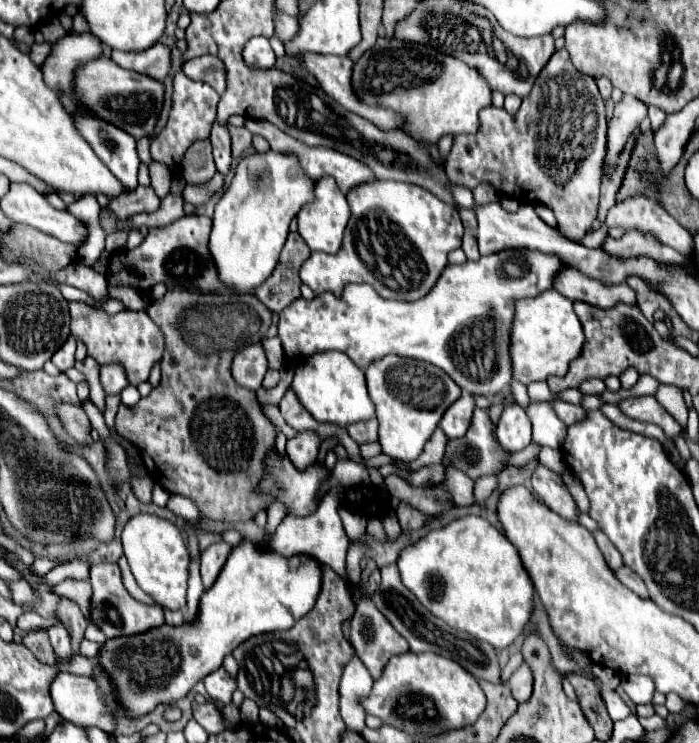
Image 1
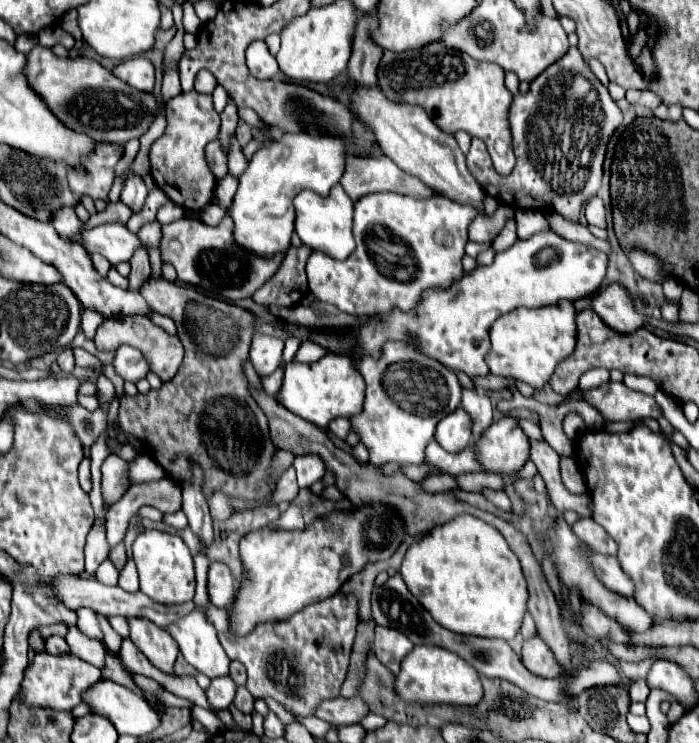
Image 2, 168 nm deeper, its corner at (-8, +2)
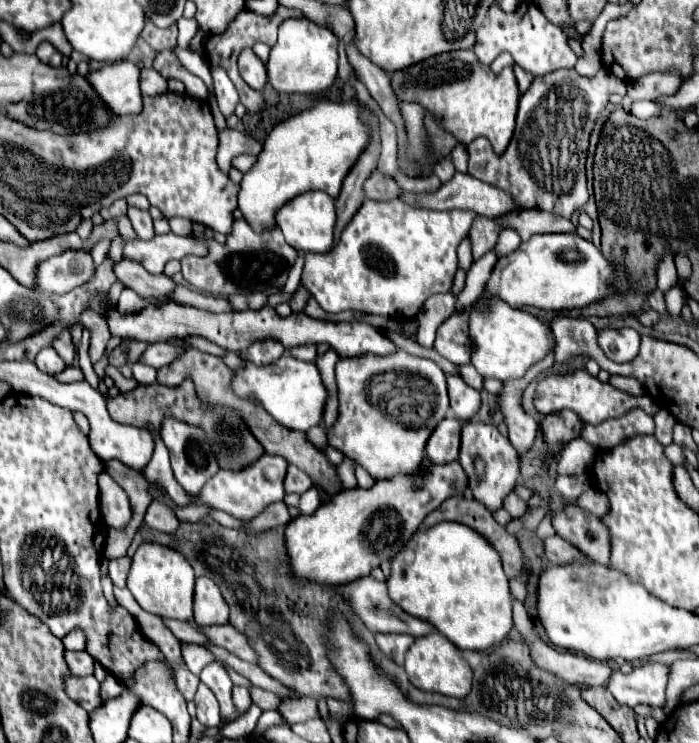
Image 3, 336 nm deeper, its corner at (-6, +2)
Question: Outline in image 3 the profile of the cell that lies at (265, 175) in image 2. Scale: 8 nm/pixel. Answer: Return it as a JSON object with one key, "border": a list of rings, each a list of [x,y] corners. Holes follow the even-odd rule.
{"border":[[[318,102],[310,110],[276,124],[254,166],[240,182],[238,208],[242,216],[254,232],[266,232],[266,228],[276,228],[274,216],[278,208],[298,194],[322,190],[336,198],[344,176],[354,166],[354,160],[358,160],[360,152],[368,144],[368,138],[370,128],[358,118],[354,102]]]}

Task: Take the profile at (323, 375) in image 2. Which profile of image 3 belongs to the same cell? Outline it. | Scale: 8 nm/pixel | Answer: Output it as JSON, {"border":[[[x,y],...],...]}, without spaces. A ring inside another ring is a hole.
{"border":[[[282,354],[276,362],[268,366],[254,366],[252,362],[246,362],[246,368],[236,370],[232,388],[242,398],[250,398],[250,396],[258,398],[260,404],[266,408],[266,412],[278,424],[302,432],[322,422],[322,414],[328,400],[328,390],[322,382],[316,362],[302,362],[292,358],[290,354]]]}

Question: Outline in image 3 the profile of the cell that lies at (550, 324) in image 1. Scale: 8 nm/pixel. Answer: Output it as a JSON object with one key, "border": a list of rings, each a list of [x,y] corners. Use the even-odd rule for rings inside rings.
{"border":[[[494,300],[490,310],[474,310],[470,314],[470,340],[472,340],[472,364],[484,378],[516,380],[522,378],[528,368],[546,358],[554,350],[554,334],[536,316],[514,310],[502,300]]]}

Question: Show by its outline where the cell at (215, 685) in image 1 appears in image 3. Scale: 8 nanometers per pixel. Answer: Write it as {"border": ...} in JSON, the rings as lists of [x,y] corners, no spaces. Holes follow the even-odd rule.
{"border":[[[200,682],[198,692],[194,696],[196,702],[196,714],[202,726],[218,726],[220,724],[220,708],[218,708],[218,700],[216,696],[210,692],[210,688],[206,684]]]}

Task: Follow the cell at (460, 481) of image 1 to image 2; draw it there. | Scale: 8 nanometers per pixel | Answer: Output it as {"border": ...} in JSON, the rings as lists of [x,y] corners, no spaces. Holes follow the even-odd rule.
{"border":[[[484,490],[484,496],[494,502],[498,508],[510,512],[510,498],[506,496],[506,492],[496,492],[496,490]]]}

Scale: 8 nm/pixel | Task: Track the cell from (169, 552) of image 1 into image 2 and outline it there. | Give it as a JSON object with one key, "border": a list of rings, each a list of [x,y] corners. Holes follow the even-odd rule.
{"border":[[[146,530],[136,538],[132,552],[132,560],[136,562],[140,576],[140,592],[144,592],[150,600],[158,604],[186,604],[194,598],[194,562],[180,536]]]}

